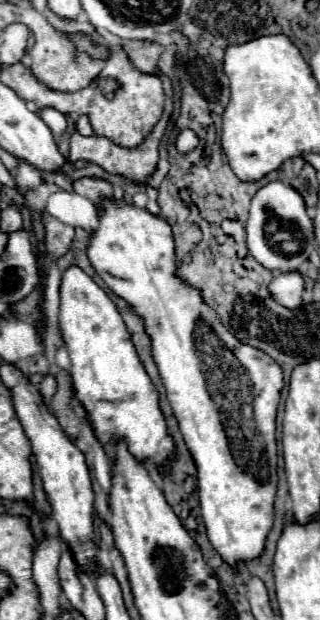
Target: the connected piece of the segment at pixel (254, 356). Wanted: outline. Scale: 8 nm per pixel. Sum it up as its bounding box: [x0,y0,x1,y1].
[87,197,283,565]

